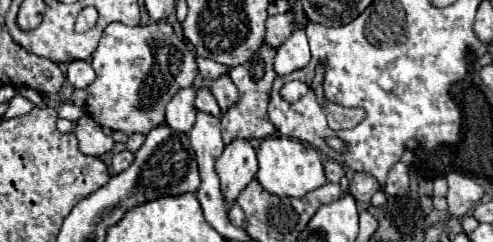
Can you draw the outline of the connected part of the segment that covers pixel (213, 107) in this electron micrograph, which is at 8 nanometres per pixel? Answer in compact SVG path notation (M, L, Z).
M199 89L199 91L197 91L195 107L197 107L199 111L203 111L203 113L213 115L213 117L219 117L219 115L221 115L221 109L219 109L219 105L217 105L217 101L215 101L215 97L211 95L209 89Z

